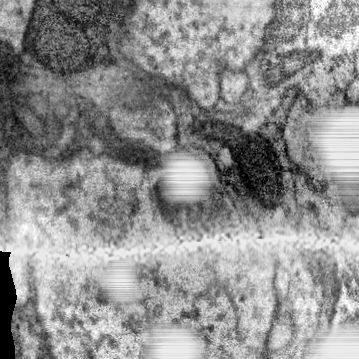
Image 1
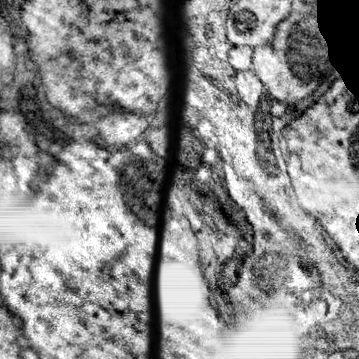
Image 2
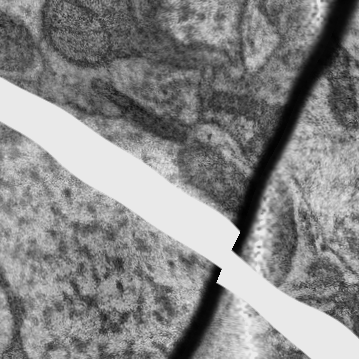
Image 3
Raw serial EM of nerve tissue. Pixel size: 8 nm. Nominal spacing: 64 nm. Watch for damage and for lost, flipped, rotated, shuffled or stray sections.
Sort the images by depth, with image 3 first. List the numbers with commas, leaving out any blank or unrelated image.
3, 1, 2

